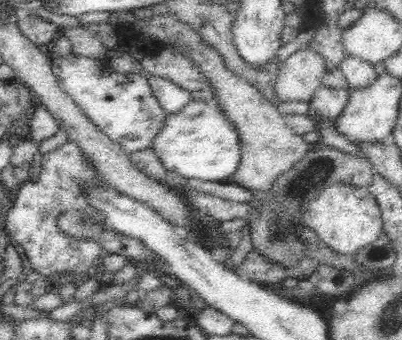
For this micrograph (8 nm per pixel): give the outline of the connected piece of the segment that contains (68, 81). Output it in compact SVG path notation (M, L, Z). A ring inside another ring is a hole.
M73 53L67 59L55 55L50 62L59 87L109 140L119 144L127 154L147 149L163 128L167 115L143 73L115 73L98 59Z

